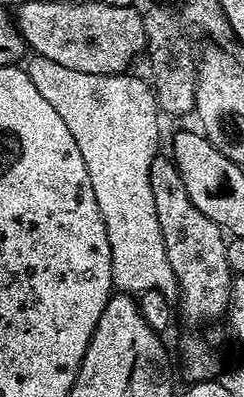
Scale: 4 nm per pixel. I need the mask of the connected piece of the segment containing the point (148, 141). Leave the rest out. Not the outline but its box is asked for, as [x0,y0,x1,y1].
[28,56,177,296]

